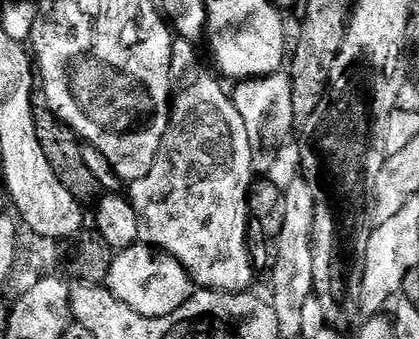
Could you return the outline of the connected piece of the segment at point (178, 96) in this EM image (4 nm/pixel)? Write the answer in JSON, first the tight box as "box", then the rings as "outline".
{"box":[126,39,254,293],"outline":[[[183,39],[173,40],[172,43],[172,107],[168,115],[168,126],[160,140],[160,150],[154,159],[154,167],[142,179],[131,182],[130,191],[126,196],[132,202],[137,215],[138,231],[140,241],[150,245],[161,253],[168,253],[186,270],[189,277],[197,286],[206,289],[217,289],[220,293],[242,293],[249,288],[252,281],[252,261],[248,258],[250,254],[250,222],[248,219],[248,190],[252,188],[254,180],[254,166],[252,163],[252,152],[250,151],[250,135],[246,135],[246,127],[242,124],[242,115],[238,115],[238,107],[234,107],[229,90],[219,85],[221,82],[214,76],[213,70],[208,69],[200,62],[196,54],[197,46],[191,41]]]}

